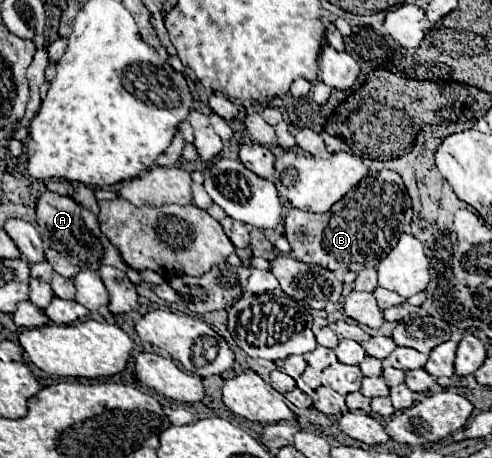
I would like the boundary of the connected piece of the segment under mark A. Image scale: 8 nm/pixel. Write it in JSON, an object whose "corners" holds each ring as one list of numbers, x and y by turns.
{"corners":[[50,191,40,195,36,203,36,223,40,227,44,245,62,253,62,257,66,257,72,265,78,265,80,269,94,269,94,271,98,271,104,265,112,265,122,271,128,269,128,265,120,257,120,251,100,231,100,223,96,215,84,209,82,205,78,205,72,197,64,197]]}

